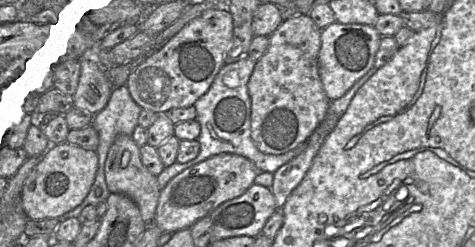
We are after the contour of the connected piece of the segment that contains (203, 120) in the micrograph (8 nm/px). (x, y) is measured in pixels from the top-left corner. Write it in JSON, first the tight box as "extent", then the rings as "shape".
{"extent":[156,56,305,187],"shape":[[[247,56],[233,63],[225,63],[222,66],[208,91],[194,103],[197,113],[195,119],[201,127],[198,137],[199,154],[186,163],[176,161],[171,165],[164,165],[156,175],[160,187],[166,185],[170,179],[187,168],[221,153],[244,156],[251,160],[259,171],[275,173],[278,168],[304,150],[305,143],[284,154],[266,154],[260,151],[253,141],[251,137],[251,98],[248,91],[248,81],[257,61]]]}

